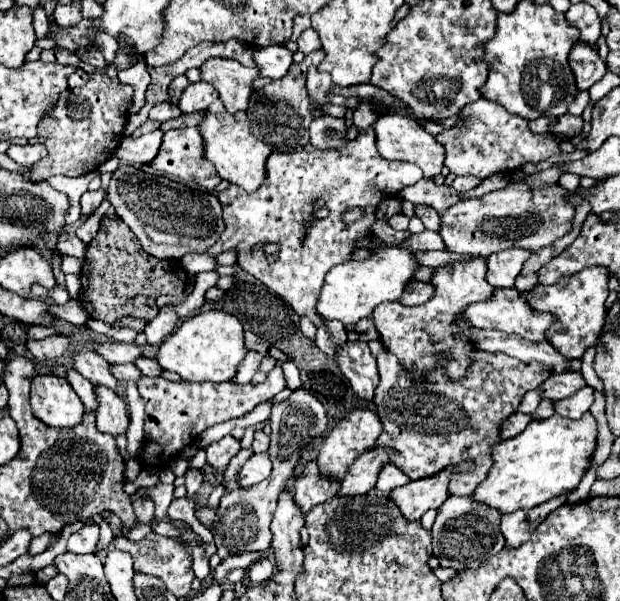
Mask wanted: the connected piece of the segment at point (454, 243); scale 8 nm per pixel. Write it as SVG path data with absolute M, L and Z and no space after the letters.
M508 184L502 190L484 194L482 198L470 198L454 204L448 208L448 212L442 216L442 228L440 236L448 248L448 252L460 252L460 254L472 254L472 256L490 256L494 252L506 250L506 248L528 248L528 250L540 250L558 238L566 236L572 230L572 216L574 208L572 204L564 202L564 188L554 186L546 190L530 190L522 184Z

